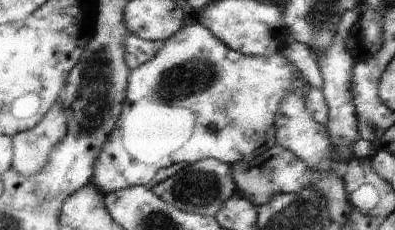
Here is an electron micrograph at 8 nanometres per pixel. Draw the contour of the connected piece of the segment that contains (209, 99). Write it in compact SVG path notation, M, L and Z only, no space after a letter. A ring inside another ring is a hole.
M197 22L183 26L173 37L164 41L161 50L143 66L130 69L128 76L128 85L126 95L122 103L122 113L116 120L113 130L107 136L105 144L94 164L94 175L92 183L103 192L103 194L114 193L116 190L128 189L137 185L143 185L148 188L155 183L155 177L158 170L174 165L175 163L193 164L204 158L216 158L221 162L232 166L241 160L251 160L255 155L261 156L269 147L276 146L276 115L279 114L280 105L290 93L297 91L302 86L301 72L285 58L281 52L275 53L272 57L262 57L255 55L246 55L228 47L217 35L213 34L206 26Z

